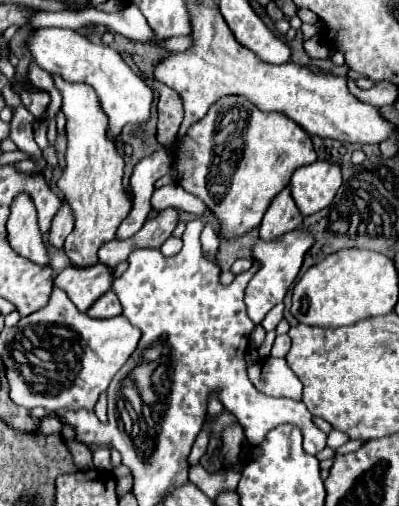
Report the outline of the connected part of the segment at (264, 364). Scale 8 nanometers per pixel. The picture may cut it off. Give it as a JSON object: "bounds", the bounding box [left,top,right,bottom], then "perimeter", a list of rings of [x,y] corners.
{"bounds":[248,356,302,400],"perimeter":[[[268,356],[258,360],[248,368],[248,378],[266,396],[286,396],[300,400],[302,398],[302,384],[296,374],[286,366],[284,358]]]}

